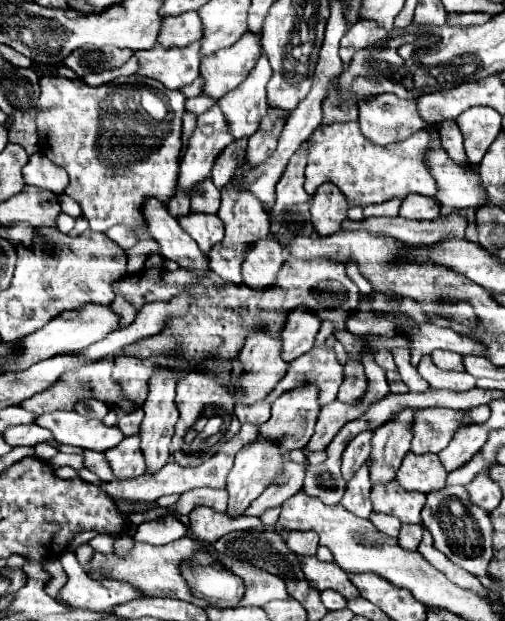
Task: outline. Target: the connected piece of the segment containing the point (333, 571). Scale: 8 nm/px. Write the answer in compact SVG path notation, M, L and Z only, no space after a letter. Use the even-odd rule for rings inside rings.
M315 556L311 558L299 558L303 572L307 576L307 580L311 582L311 586L315 586L317 590L337 590L343 598L351 600L351 598L359 598L359 590L355 590L355 586L351 586L347 572L339 570L339 566L335 564L327 564L327 562L319 562Z

